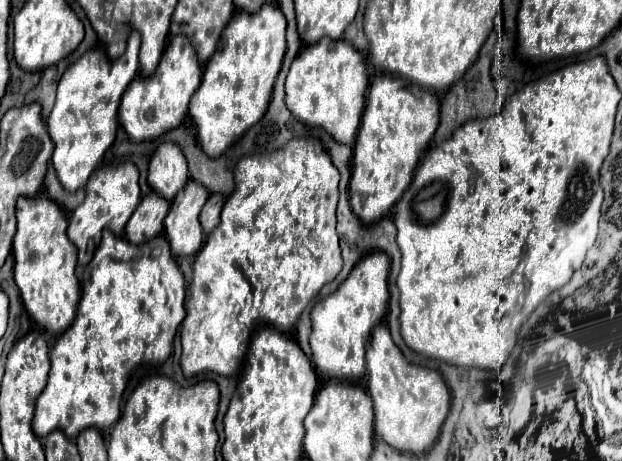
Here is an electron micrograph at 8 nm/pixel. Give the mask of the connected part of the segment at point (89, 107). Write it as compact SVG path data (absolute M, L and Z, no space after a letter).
M132 33L126 51L110 61L102 47L86 51L74 65L70 65L58 83L56 105L48 117L48 133L56 143L52 163L56 175L66 191L76 191L86 185L90 173L100 163L106 149L112 145L118 131L120 97L138 75L140 35Z

